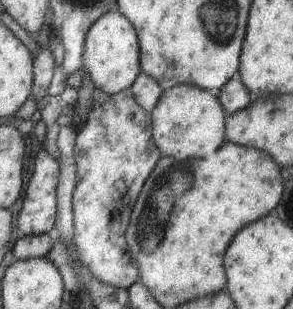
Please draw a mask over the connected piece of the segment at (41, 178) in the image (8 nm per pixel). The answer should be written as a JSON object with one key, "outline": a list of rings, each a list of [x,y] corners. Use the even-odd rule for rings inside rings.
{"outline":[[[43,148],[34,155],[34,169],[17,215],[19,235],[51,234],[55,227],[59,163]]]}

